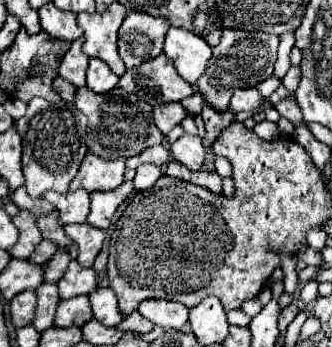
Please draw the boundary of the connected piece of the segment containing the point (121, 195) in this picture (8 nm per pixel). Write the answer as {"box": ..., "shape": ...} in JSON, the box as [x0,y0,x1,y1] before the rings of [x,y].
{"box":[88,182,132,230],"shape":[[[124,182],[120,188],[112,192],[94,192],[90,194],[92,204],[90,204],[90,214],[88,214],[88,224],[96,226],[100,230],[106,230],[110,226],[110,220],[116,212],[116,208],[132,194],[132,182]]]}

